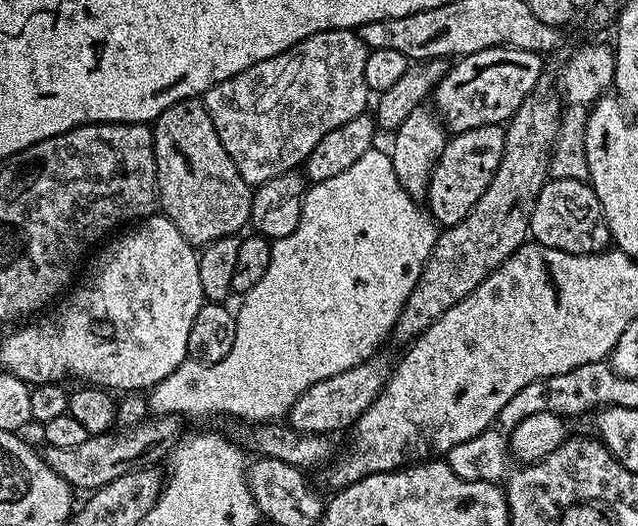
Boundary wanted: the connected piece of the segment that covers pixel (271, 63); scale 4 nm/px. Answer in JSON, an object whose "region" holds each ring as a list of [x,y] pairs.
{"region":[[[323,30],[289,50],[283,50],[278,56],[262,60],[233,78],[214,84],[202,96],[204,107],[208,110],[222,140],[222,148],[234,160],[234,168],[255,188],[274,176],[287,174],[303,167],[304,162],[314,152],[314,144],[326,136],[326,132],[354,120],[354,116],[365,113],[370,106],[370,91],[366,84],[366,56],[369,48],[356,30]]]}

